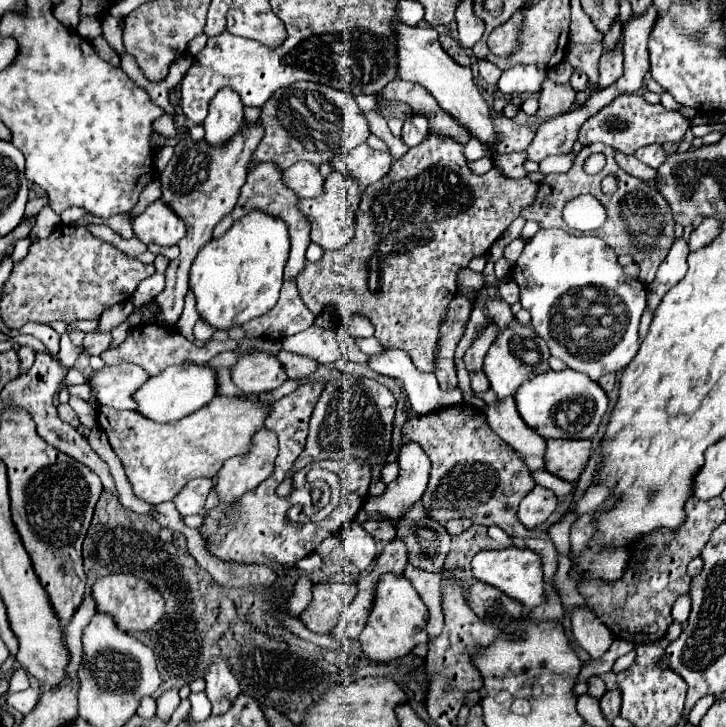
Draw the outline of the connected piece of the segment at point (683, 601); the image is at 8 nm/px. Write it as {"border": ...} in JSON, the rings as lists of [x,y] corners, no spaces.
{"border":[[[685,594],[685,596],[681,596],[672,607],[672,617],[675,621],[679,623],[684,623],[688,620],[691,612],[691,598]]]}

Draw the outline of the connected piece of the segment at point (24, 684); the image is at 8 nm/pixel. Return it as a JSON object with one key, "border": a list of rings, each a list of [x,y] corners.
{"border":[[[15,668],[13,674],[11,674],[11,680],[9,680],[9,690],[7,690],[7,696],[13,694],[13,692],[19,692],[19,690],[27,690],[29,688],[29,676],[23,668]]]}

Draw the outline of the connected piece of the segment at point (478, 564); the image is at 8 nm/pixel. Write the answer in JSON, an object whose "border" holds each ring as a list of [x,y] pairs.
{"border":[[[519,548],[481,550],[471,560],[471,568],[473,568],[475,580],[495,586],[497,590],[505,592],[509,598],[515,598],[517,602],[521,602],[527,610],[533,610],[535,606],[545,602],[541,558],[535,552],[531,552],[531,550],[519,550]]]}

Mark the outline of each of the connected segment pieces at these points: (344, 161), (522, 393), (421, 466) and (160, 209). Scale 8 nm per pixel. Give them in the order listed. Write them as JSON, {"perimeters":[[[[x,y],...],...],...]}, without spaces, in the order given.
{"perimeters":[[[[361,144],[349,152],[333,156],[331,164],[335,172],[349,176],[361,186],[369,186],[389,172],[391,160],[393,158],[387,152],[377,152],[367,144]]],[[[563,368],[559,372],[547,370],[543,374],[529,376],[525,384],[519,386],[519,392],[515,392],[515,404],[523,422],[543,438],[589,438],[599,430],[609,400],[597,382],[571,368]]],[[[405,444],[399,456],[399,476],[397,480],[393,480],[391,484],[385,486],[385,492],[381,496],[369,496],[363,510],[367,512],[367,516],[377,514],[381,520],[395,524],[397,520],[403,518],[403,512],[407,512],[407,508],[411,508],[411,504],[421,500],[421,494],[427,488],[427,480],[429,480],[429,458],[427,454],[421,450],[419,444]]],[[[161,200],[149,204],[147,210],[133,222],[133,232],[145,246],[173,246],[185,236],[185,230],[185,224]]]]}

